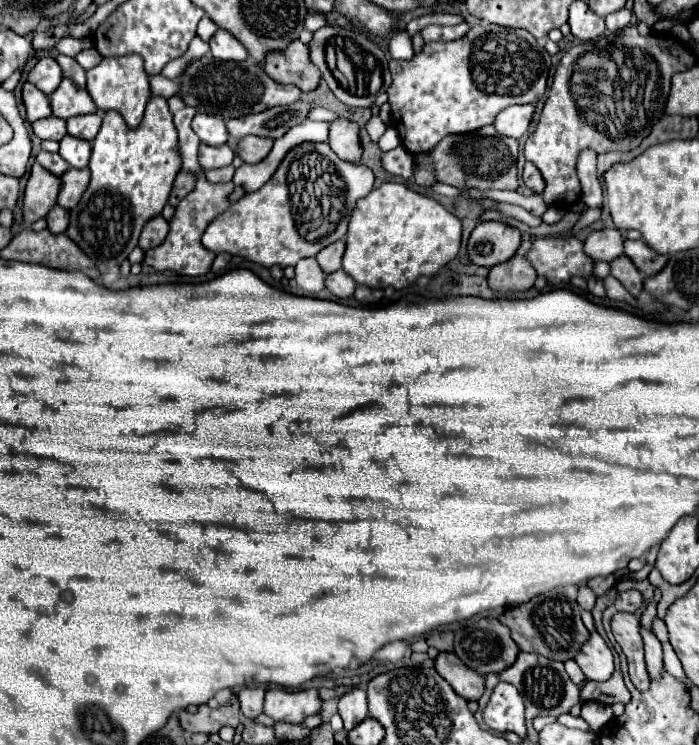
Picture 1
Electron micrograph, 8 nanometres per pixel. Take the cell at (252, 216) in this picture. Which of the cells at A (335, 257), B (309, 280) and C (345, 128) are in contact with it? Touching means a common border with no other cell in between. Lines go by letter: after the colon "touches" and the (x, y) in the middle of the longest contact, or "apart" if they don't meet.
A: touches (328, 245)
B: touches (304, 257)
C: touches (340, 157)

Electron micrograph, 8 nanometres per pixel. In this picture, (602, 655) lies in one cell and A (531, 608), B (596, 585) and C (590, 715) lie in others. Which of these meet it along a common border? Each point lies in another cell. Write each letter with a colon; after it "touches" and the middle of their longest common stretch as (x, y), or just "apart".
A: touches (582, 646)
B: apart
C: apart

